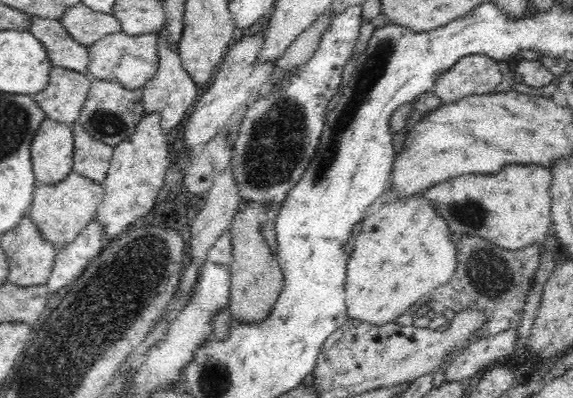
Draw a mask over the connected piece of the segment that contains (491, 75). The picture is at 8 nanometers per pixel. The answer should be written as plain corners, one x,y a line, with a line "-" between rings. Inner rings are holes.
485,54
470,55
437,78
433,92
444,104
455,103
468,95
493,93
502,76
497,61

